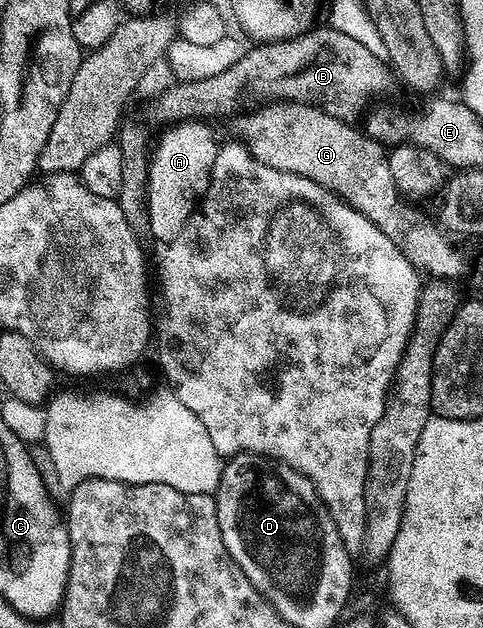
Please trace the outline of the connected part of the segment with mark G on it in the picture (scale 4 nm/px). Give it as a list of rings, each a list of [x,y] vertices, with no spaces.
[[[286,101],[263,107],[255,118],[254,137],[249,137],[248,143],[251,152],[258,160],[272,166],[273,169],[311,178],[312,182],[337,194],[358,213],[364,214],[378,230],[383,231],[406,259],[412,262],[419,273],[452,280],[465,272],[466,262],[461,252],[448,240],[450,238],[447,233],[433,220],[431,215],[426,216],[420,209],[414,207],[417,205],[399,193],[394,177],[392,177],[387,149],[366,135],[365,131],[356,130],[353,123],[338,119],[318,107],[310,104],[290,104]]]

